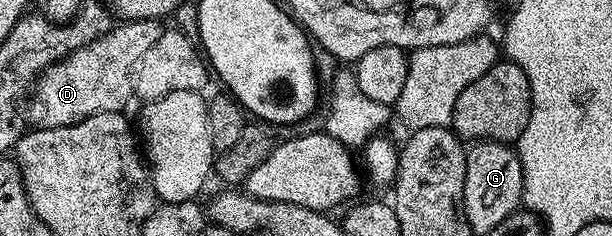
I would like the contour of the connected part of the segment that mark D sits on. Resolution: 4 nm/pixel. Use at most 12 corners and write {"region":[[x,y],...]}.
{"region":[[123,21],[33,87],[42,130],[122,112],[162,32]]}

